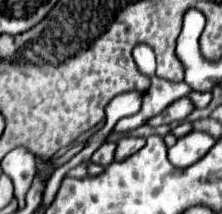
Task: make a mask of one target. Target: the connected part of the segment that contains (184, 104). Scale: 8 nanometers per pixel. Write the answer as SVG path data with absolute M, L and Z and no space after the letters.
M182 97L178 101L174 101L164 113L160 113L158 117L154 117L152 121L148 121L152 127L158 127L158 125L164 125L164 123L180 123L184 121L190 113L194 111L194 105L188 97Z

